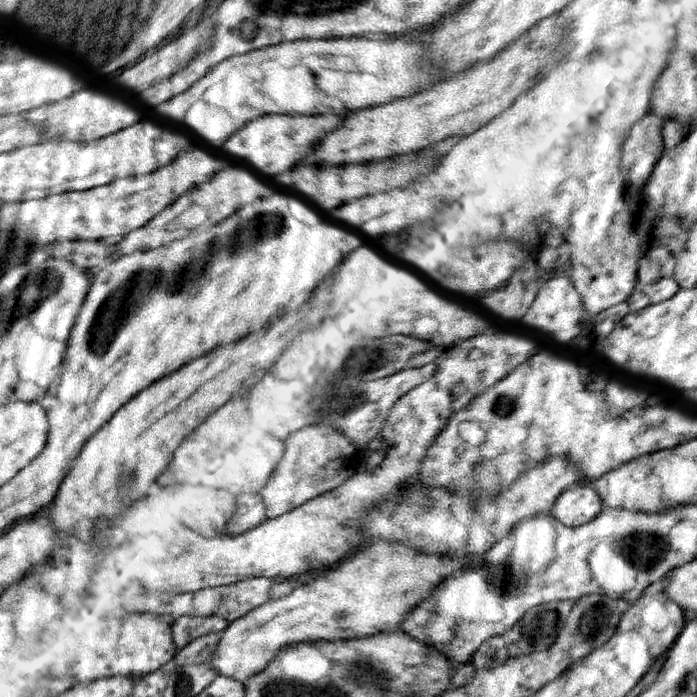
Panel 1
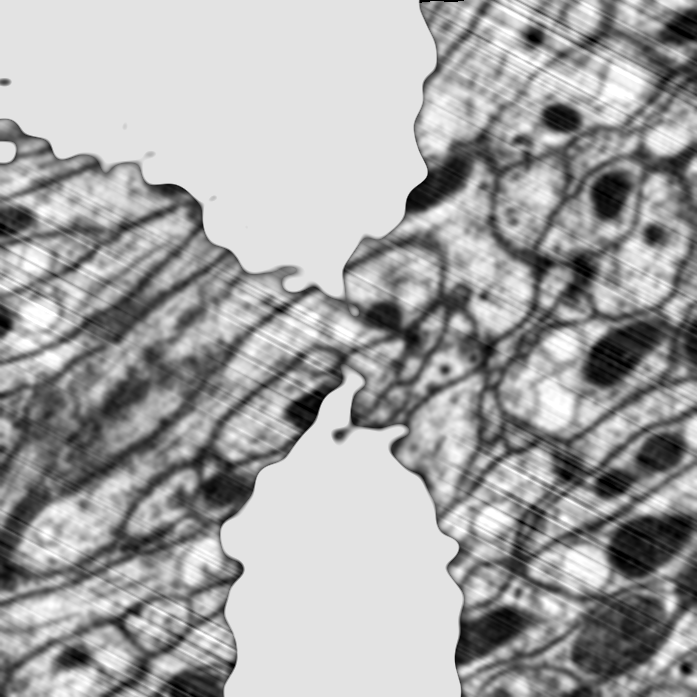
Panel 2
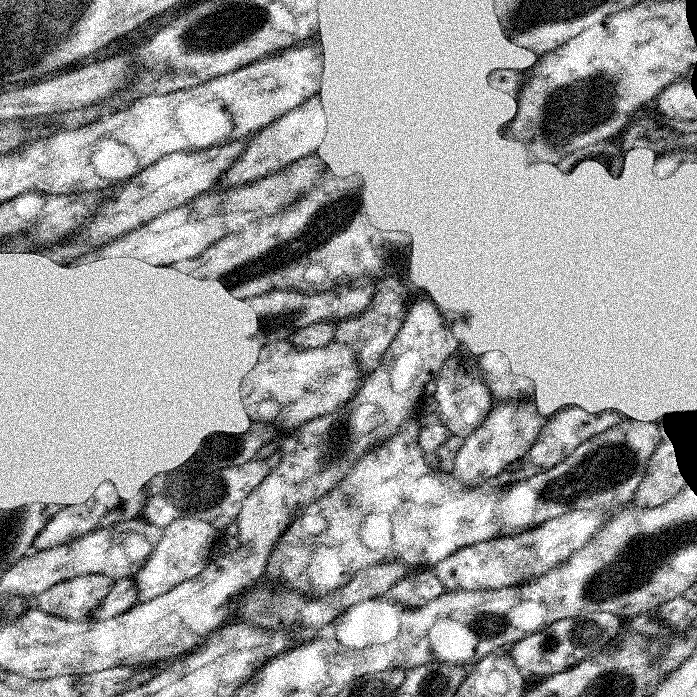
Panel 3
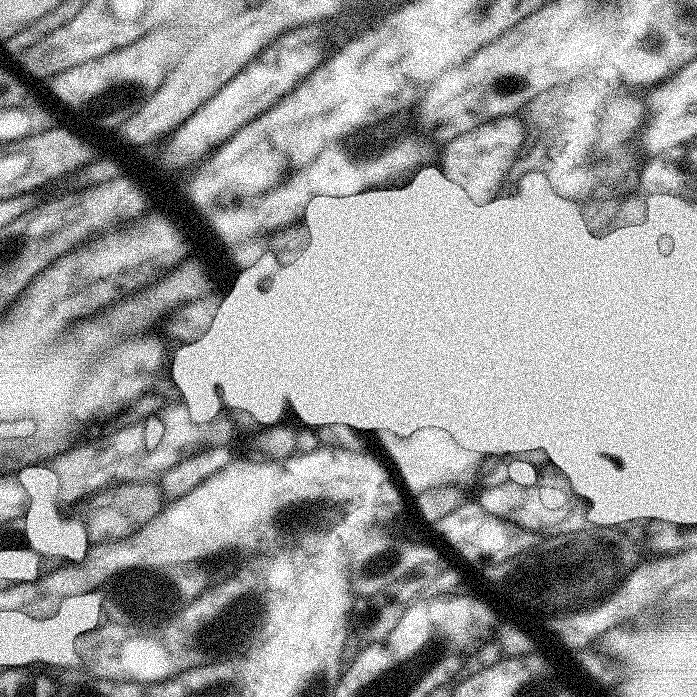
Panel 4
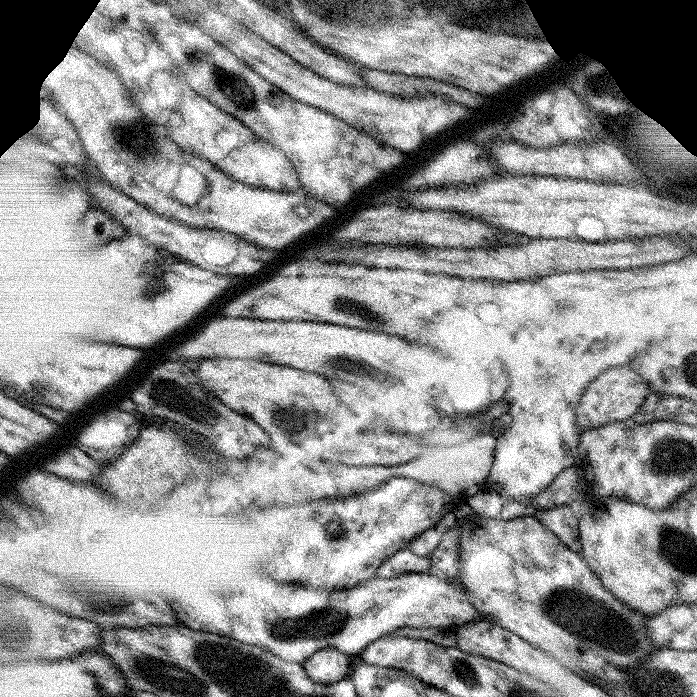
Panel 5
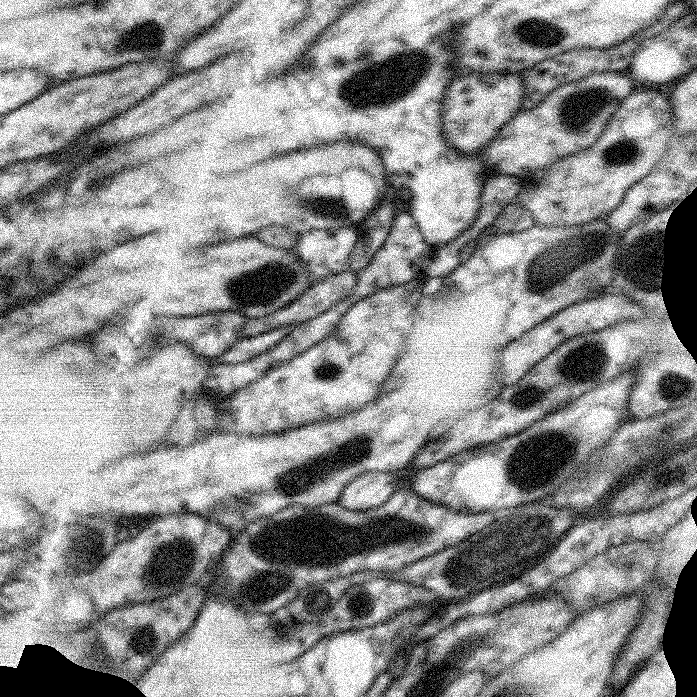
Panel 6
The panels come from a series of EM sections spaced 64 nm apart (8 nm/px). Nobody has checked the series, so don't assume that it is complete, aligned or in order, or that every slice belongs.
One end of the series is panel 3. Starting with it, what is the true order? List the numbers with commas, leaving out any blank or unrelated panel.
3, 1, 5, 6, 2, 4

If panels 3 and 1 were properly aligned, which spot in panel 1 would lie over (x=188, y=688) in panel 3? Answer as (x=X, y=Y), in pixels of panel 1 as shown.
(x=338, y=606)

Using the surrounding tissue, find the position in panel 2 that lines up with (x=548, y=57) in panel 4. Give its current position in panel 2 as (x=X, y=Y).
(x=588, y=96)

